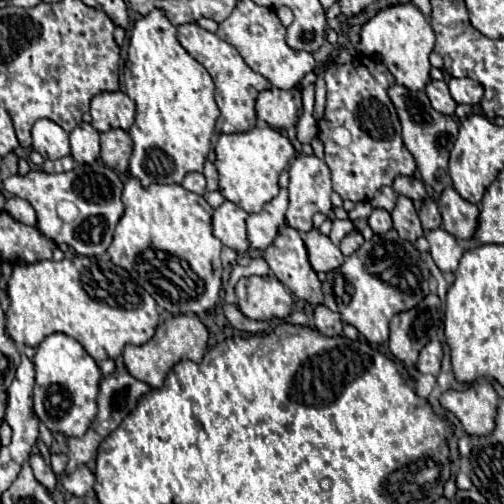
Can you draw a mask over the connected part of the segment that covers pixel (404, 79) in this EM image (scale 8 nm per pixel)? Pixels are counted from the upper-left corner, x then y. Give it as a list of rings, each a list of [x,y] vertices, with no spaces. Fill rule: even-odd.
[[[414,4],[394,6],[378,12],[372,20],[368,20],[362,28],[362,40],[356,46],[358,52],[378,52],[386,68],[396,78],[396,84],[408,90],[424,90],[430,78],[430,54],[434,50],[434,32],[430,22],[422,16],[422,12]]]

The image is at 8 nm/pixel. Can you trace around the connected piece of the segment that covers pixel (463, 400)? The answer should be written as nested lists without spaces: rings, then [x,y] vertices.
[[[482,378],[466,390],[448,390],[440,396],[440,404],[460,420],[468,436],[482,438],[494,432],[496,408],[500,400],[490,380]]]

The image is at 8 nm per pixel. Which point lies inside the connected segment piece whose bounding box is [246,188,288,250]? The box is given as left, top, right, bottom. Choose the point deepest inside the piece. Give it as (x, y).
(262, 230)

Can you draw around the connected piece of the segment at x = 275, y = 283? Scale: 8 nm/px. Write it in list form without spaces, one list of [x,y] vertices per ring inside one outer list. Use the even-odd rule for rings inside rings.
[[[270,276],[238,280],[236,296],[240,312],[252,320],[286,318],[294,306],[290,290],[278,278]]]

